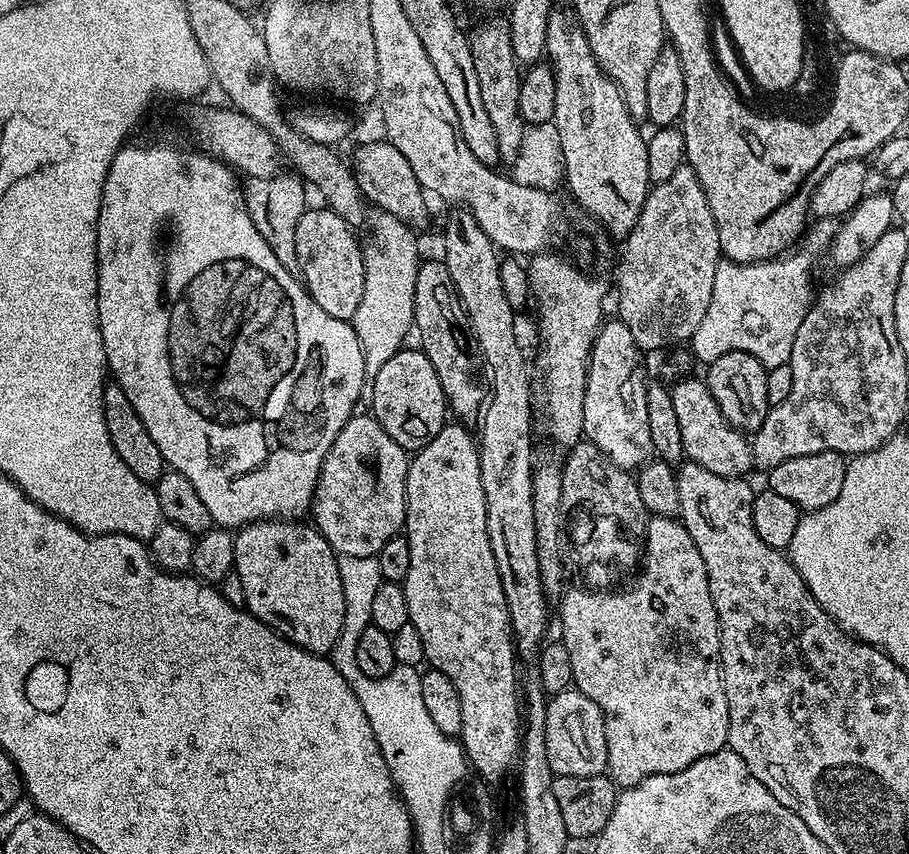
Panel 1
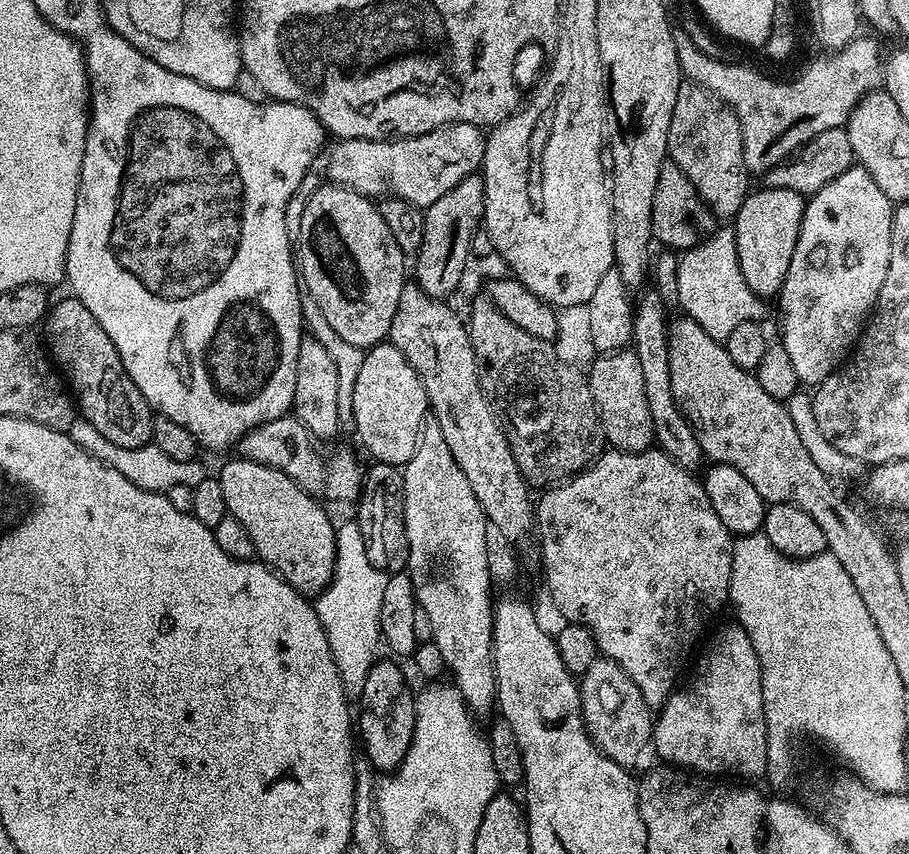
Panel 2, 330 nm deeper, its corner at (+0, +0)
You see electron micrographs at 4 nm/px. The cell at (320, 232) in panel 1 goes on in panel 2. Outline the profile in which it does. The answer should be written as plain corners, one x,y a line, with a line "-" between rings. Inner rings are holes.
324,182
305,202
300,212
298,272
307,295
318,302
318,310
322,310
326,322
334,326
334,334
346,338
346,342
354,342
354,346
367,350
387,337
390,322
394,322
394,312
398,310
398,298
402,298
406,283
404,260
405,252
394,242
379,207
369,197
341,188
339,184

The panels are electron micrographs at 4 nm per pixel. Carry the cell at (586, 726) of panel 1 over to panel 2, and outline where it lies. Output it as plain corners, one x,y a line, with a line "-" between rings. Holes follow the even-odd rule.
597,658
590,665
590,670
579,677
578,683
584,724
588,727
590,738
611,760
618,762
618,766
635,769
640,755
649,751
654,727
654,712
646,706
642,690
638,690
634,678
630,678
618,662
607,658

